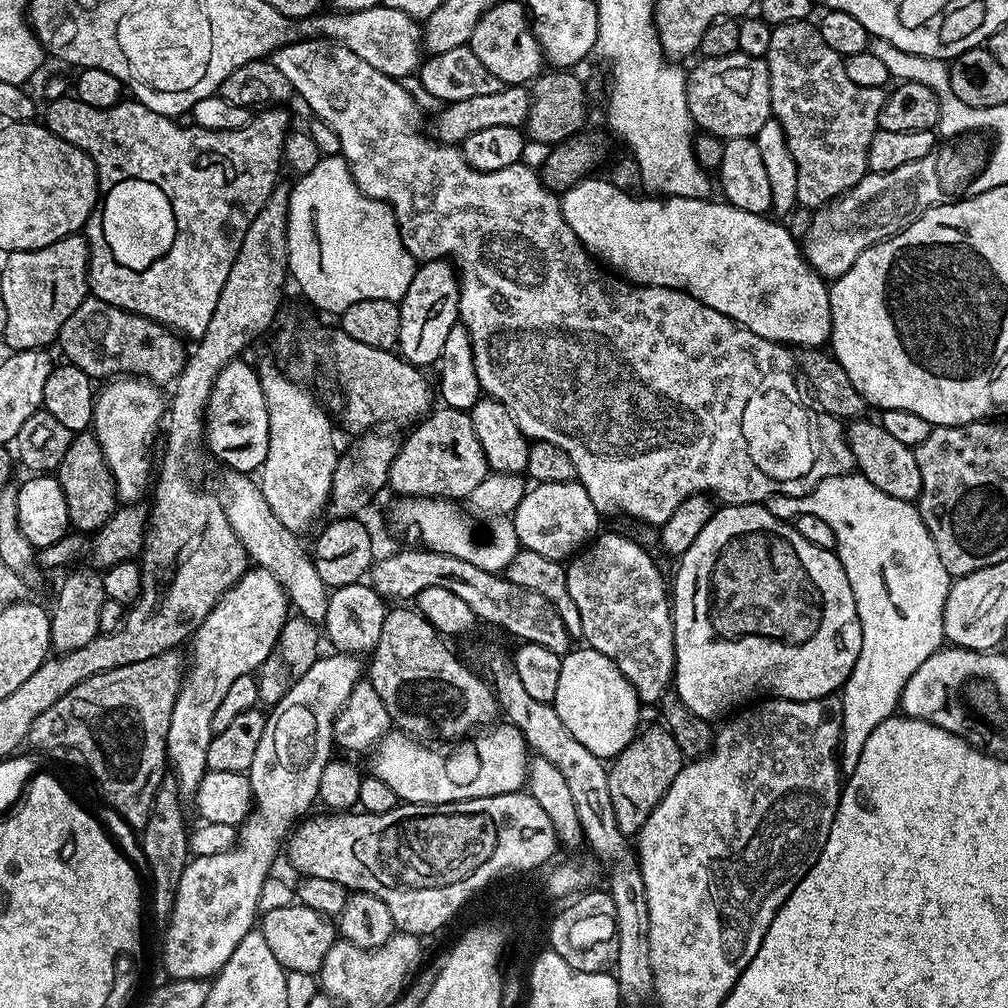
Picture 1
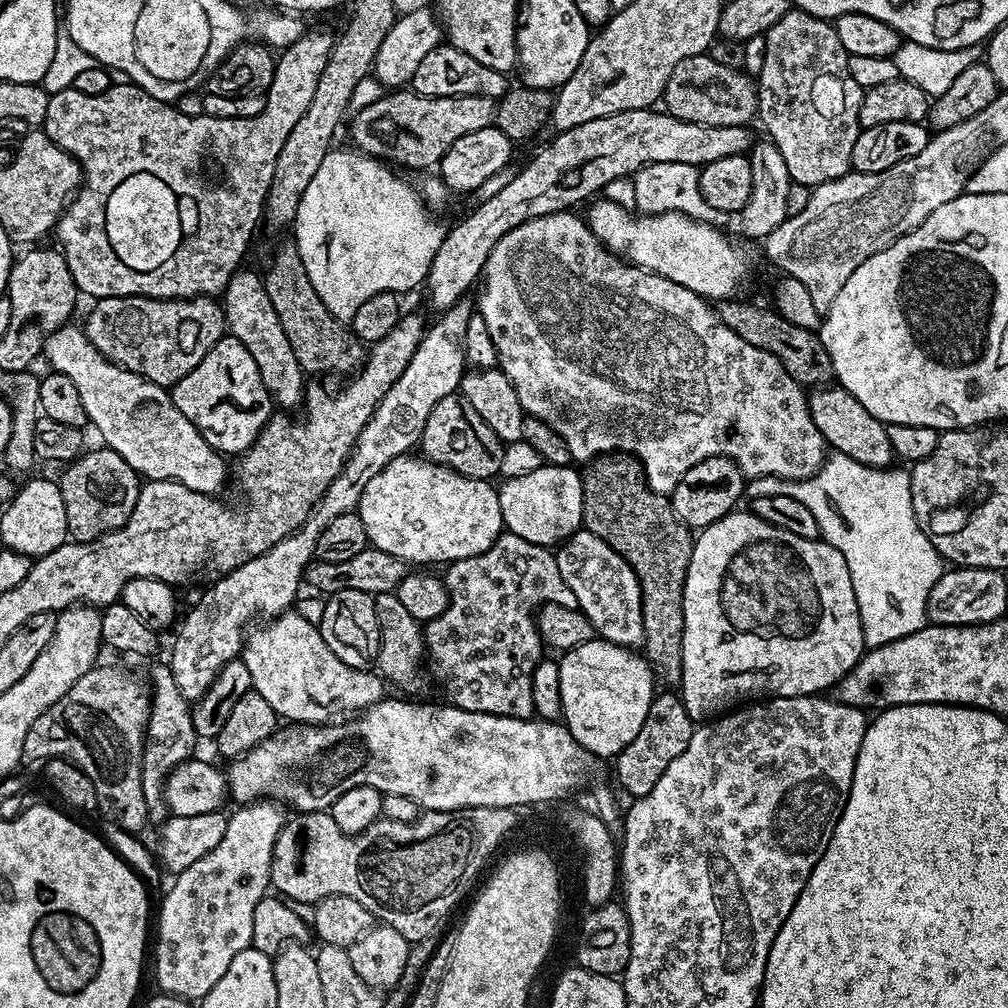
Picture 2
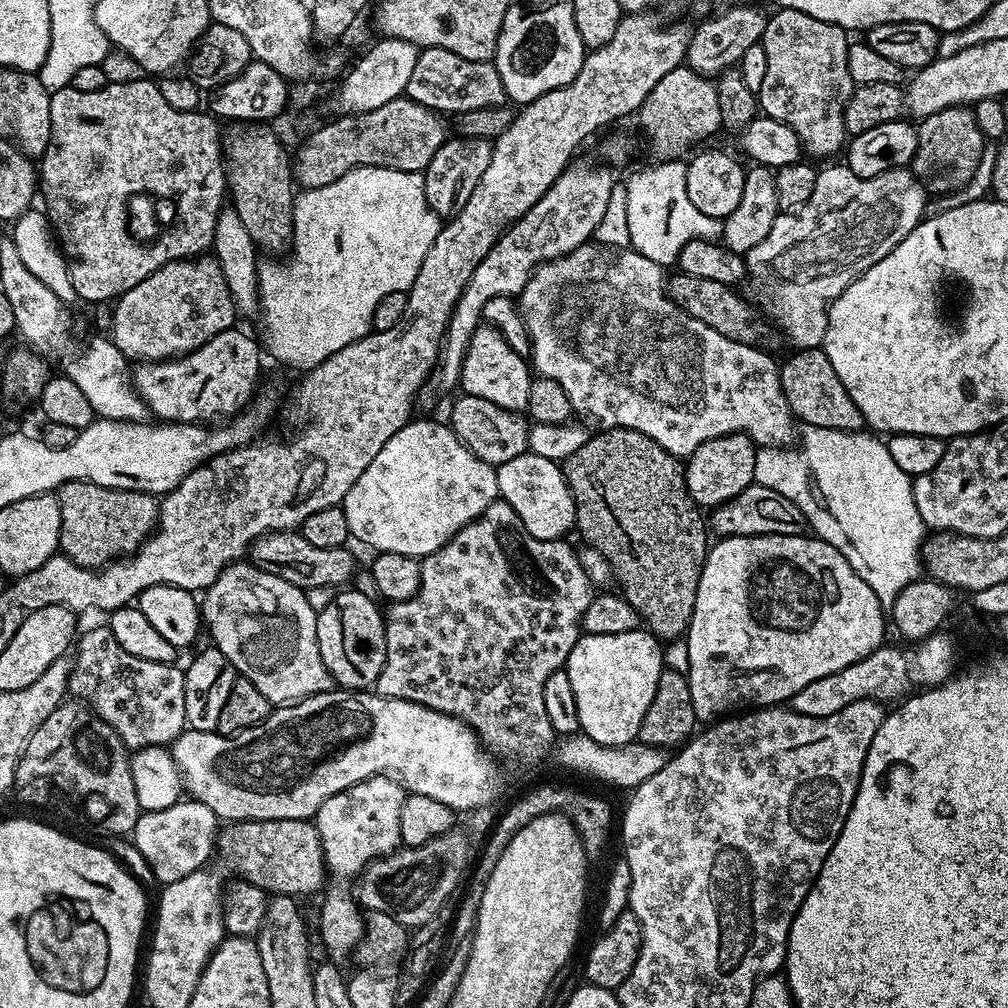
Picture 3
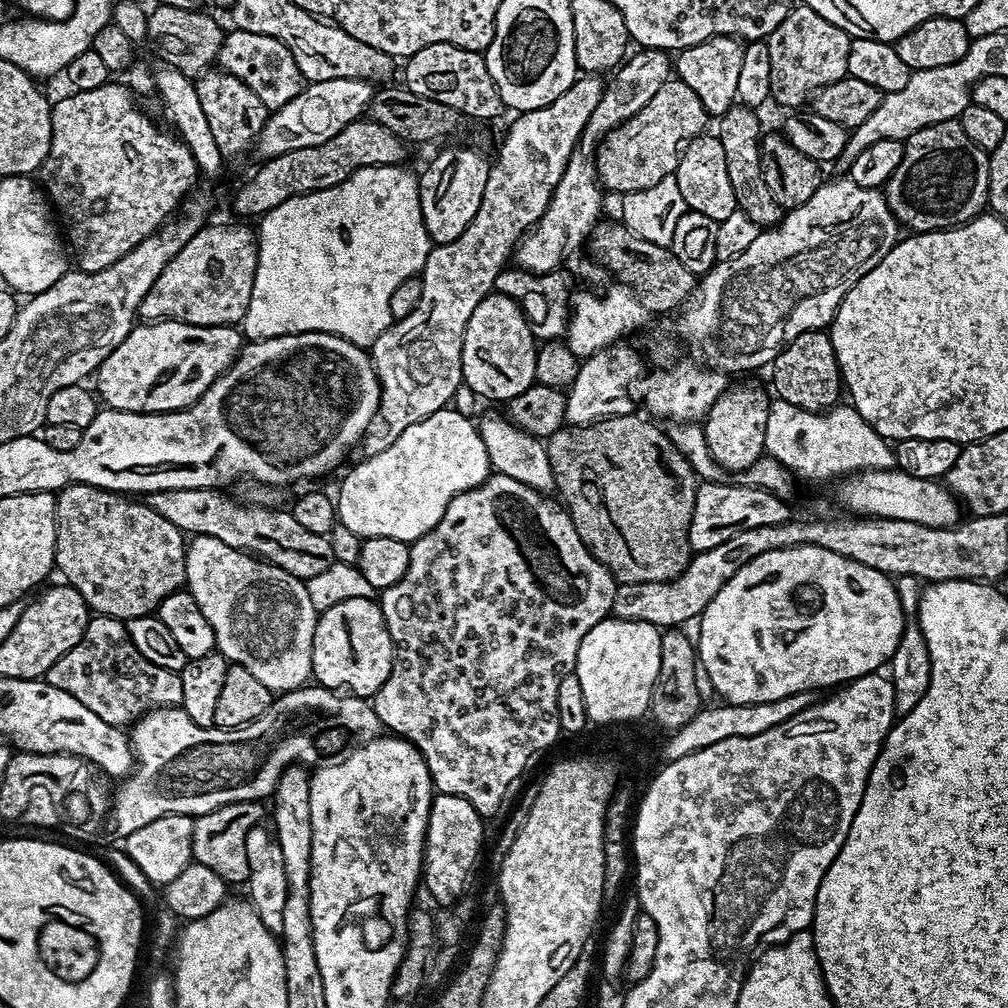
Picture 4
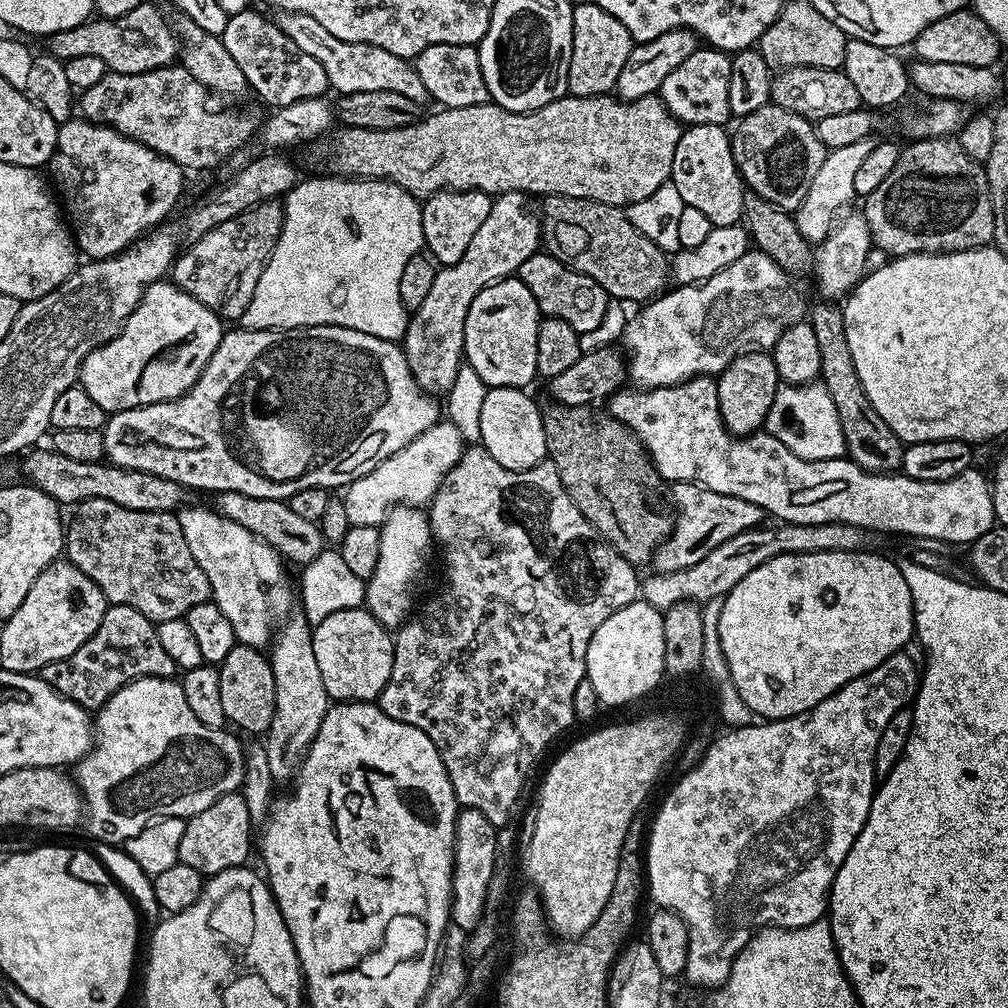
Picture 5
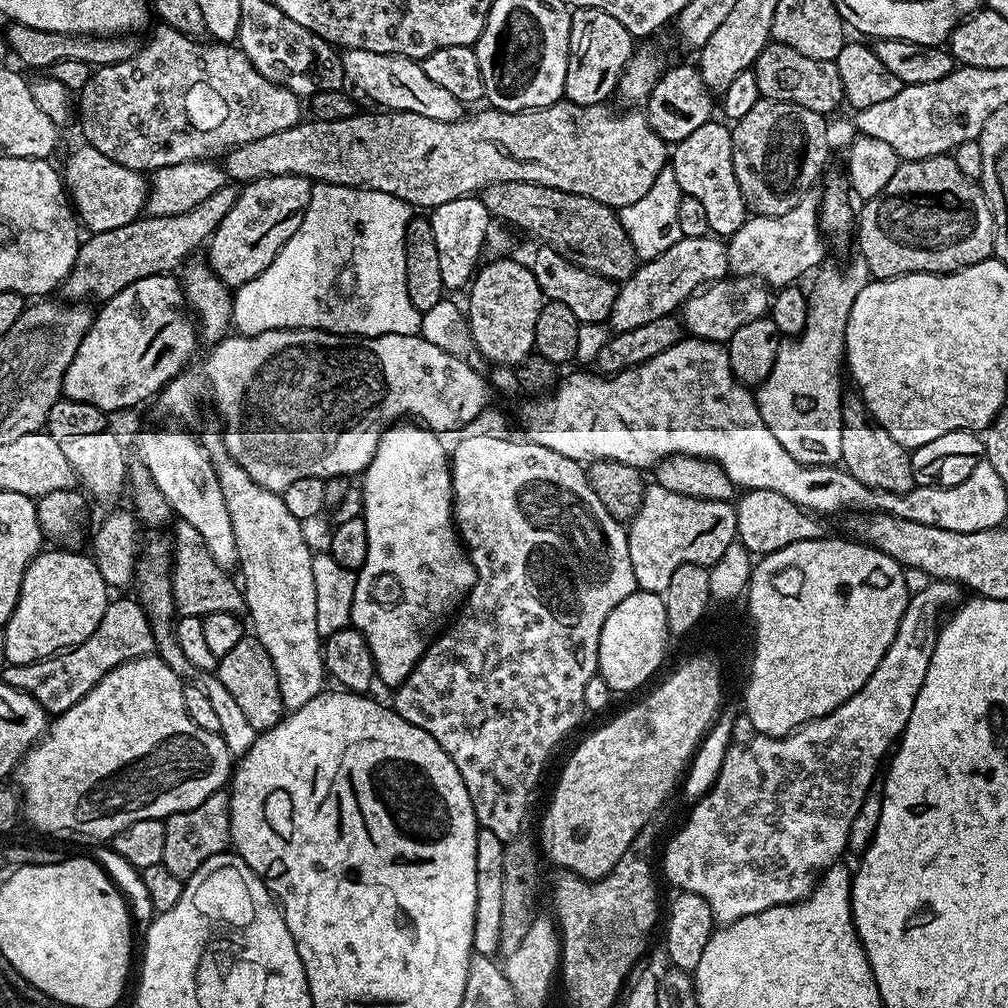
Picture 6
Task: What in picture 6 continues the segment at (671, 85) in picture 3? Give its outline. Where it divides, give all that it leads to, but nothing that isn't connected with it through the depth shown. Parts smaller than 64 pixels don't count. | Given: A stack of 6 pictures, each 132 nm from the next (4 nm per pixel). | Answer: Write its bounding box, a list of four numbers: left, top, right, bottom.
[222,98,670,210]

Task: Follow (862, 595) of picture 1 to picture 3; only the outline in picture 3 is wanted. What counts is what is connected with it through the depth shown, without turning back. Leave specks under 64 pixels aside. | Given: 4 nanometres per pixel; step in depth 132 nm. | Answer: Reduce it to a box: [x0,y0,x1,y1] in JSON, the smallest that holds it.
[754,426,926,606]

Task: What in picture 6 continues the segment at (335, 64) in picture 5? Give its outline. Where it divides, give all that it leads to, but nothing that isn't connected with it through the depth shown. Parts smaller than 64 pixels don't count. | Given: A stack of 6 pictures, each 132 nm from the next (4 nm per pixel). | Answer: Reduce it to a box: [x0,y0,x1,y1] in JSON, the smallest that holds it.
[340,48,466,122]

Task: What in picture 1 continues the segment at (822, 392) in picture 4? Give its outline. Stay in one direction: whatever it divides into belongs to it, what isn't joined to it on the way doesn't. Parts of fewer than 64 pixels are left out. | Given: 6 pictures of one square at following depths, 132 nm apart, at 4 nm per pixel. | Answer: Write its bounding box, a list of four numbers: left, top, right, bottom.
[846,418,922,501]

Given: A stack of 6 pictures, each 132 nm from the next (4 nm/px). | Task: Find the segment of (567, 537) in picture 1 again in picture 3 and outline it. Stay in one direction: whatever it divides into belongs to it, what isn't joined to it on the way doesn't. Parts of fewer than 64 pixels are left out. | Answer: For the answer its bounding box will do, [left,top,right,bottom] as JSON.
[496,451,575,540]

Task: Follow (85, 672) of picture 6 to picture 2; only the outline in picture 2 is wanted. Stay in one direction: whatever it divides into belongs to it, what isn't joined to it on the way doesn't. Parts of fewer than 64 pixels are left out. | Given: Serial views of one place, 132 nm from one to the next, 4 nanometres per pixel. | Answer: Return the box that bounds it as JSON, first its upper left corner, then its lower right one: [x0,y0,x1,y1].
[140,662,198,826]

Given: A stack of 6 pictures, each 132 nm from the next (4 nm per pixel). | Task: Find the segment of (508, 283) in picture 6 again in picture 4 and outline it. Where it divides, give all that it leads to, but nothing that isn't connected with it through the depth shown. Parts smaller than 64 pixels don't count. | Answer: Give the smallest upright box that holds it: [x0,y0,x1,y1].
[462,290,538,402]

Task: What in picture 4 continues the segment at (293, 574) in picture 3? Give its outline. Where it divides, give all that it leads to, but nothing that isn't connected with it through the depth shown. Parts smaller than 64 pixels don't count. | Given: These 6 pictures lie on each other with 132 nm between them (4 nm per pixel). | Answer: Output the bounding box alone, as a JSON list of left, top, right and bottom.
[146,488,333,580]

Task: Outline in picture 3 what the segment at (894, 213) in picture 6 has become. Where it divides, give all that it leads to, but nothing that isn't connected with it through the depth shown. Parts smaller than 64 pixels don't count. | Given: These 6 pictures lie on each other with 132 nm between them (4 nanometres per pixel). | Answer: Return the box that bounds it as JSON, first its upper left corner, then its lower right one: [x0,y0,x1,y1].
[910,107,986,193]

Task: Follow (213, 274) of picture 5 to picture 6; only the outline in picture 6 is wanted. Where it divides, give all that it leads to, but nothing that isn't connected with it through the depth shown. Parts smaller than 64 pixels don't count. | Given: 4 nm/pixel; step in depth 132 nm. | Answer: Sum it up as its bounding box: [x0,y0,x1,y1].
[206,176,313,290]

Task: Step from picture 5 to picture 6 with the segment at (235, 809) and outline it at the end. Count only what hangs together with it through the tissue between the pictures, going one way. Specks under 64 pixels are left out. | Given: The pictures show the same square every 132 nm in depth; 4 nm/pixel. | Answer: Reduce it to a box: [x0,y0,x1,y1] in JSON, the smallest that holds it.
[162,790,232,880]

